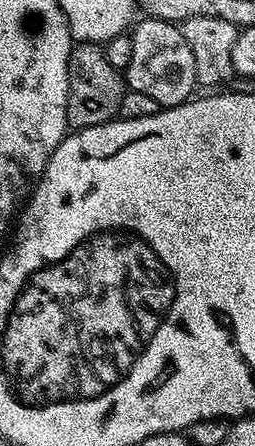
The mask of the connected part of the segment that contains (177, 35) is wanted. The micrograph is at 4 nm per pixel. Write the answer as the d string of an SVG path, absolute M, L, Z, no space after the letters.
M154 19L141 21L129 33L133 56L129 58L129 67L125 71L126 88L150 95L161 107L181 105L197 89L193 51L189 51L189 43L185 43L185 35L178 24Z

